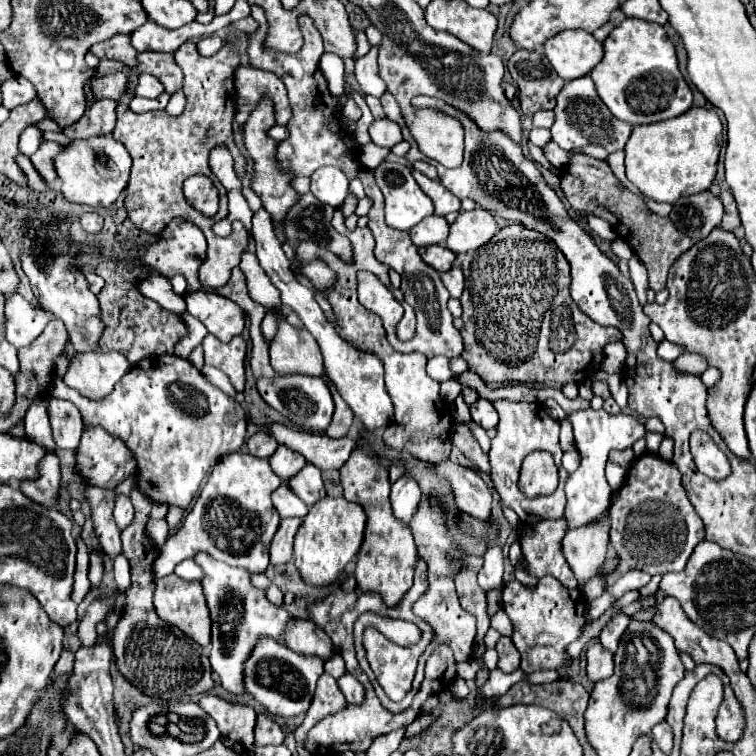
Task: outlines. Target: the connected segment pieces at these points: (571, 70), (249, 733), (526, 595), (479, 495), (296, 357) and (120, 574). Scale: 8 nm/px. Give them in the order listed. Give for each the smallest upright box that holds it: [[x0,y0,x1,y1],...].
[[543,30,603,80],[199,696,257,750],[503,578,585,670],[435,460,493,520],[269,320,323,376],[115,554,129,590]]

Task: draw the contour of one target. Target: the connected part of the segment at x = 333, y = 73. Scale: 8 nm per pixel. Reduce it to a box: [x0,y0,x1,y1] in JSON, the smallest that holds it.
[319,54,345,96]

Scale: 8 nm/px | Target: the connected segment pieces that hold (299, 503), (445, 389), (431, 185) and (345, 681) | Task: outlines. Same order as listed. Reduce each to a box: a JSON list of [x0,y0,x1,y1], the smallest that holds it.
[[273,484,309,518],[440,381,462,401],[411,170,461,216],[339,674,365,704]]

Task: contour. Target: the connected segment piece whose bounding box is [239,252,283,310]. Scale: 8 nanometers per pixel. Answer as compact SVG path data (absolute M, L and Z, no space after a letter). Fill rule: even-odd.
M243 252L239 266L243 268L243 274L247 278L247 290L249 290L251 300L255 300L257 304L261 304L267 310L281 310L283 304L281 304L279 290L273 286L267 272L259 266L257 256Z

